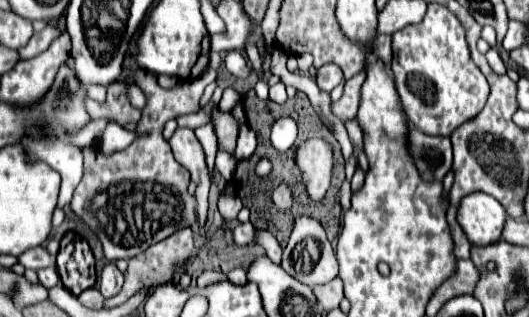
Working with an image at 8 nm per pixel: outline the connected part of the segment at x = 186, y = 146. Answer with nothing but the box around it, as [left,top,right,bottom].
[170,127,210,227]

